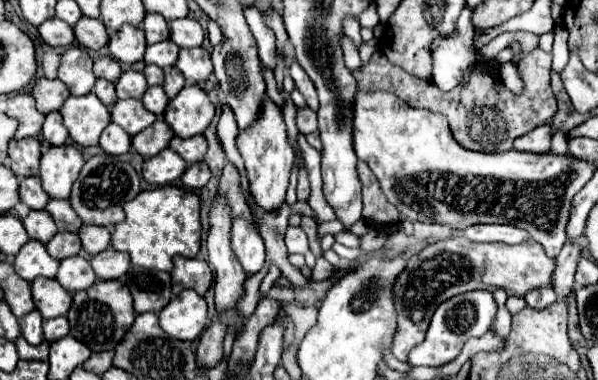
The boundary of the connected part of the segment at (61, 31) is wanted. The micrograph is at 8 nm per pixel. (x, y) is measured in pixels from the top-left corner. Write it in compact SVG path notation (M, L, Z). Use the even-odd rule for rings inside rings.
M53 17L53 19L47 19L41 27L39 27L39 33L43 37L43 41L51 47L69 47L73 41L75 41L75 35L73 35L73 29L69 25L65 25L65 21Z

